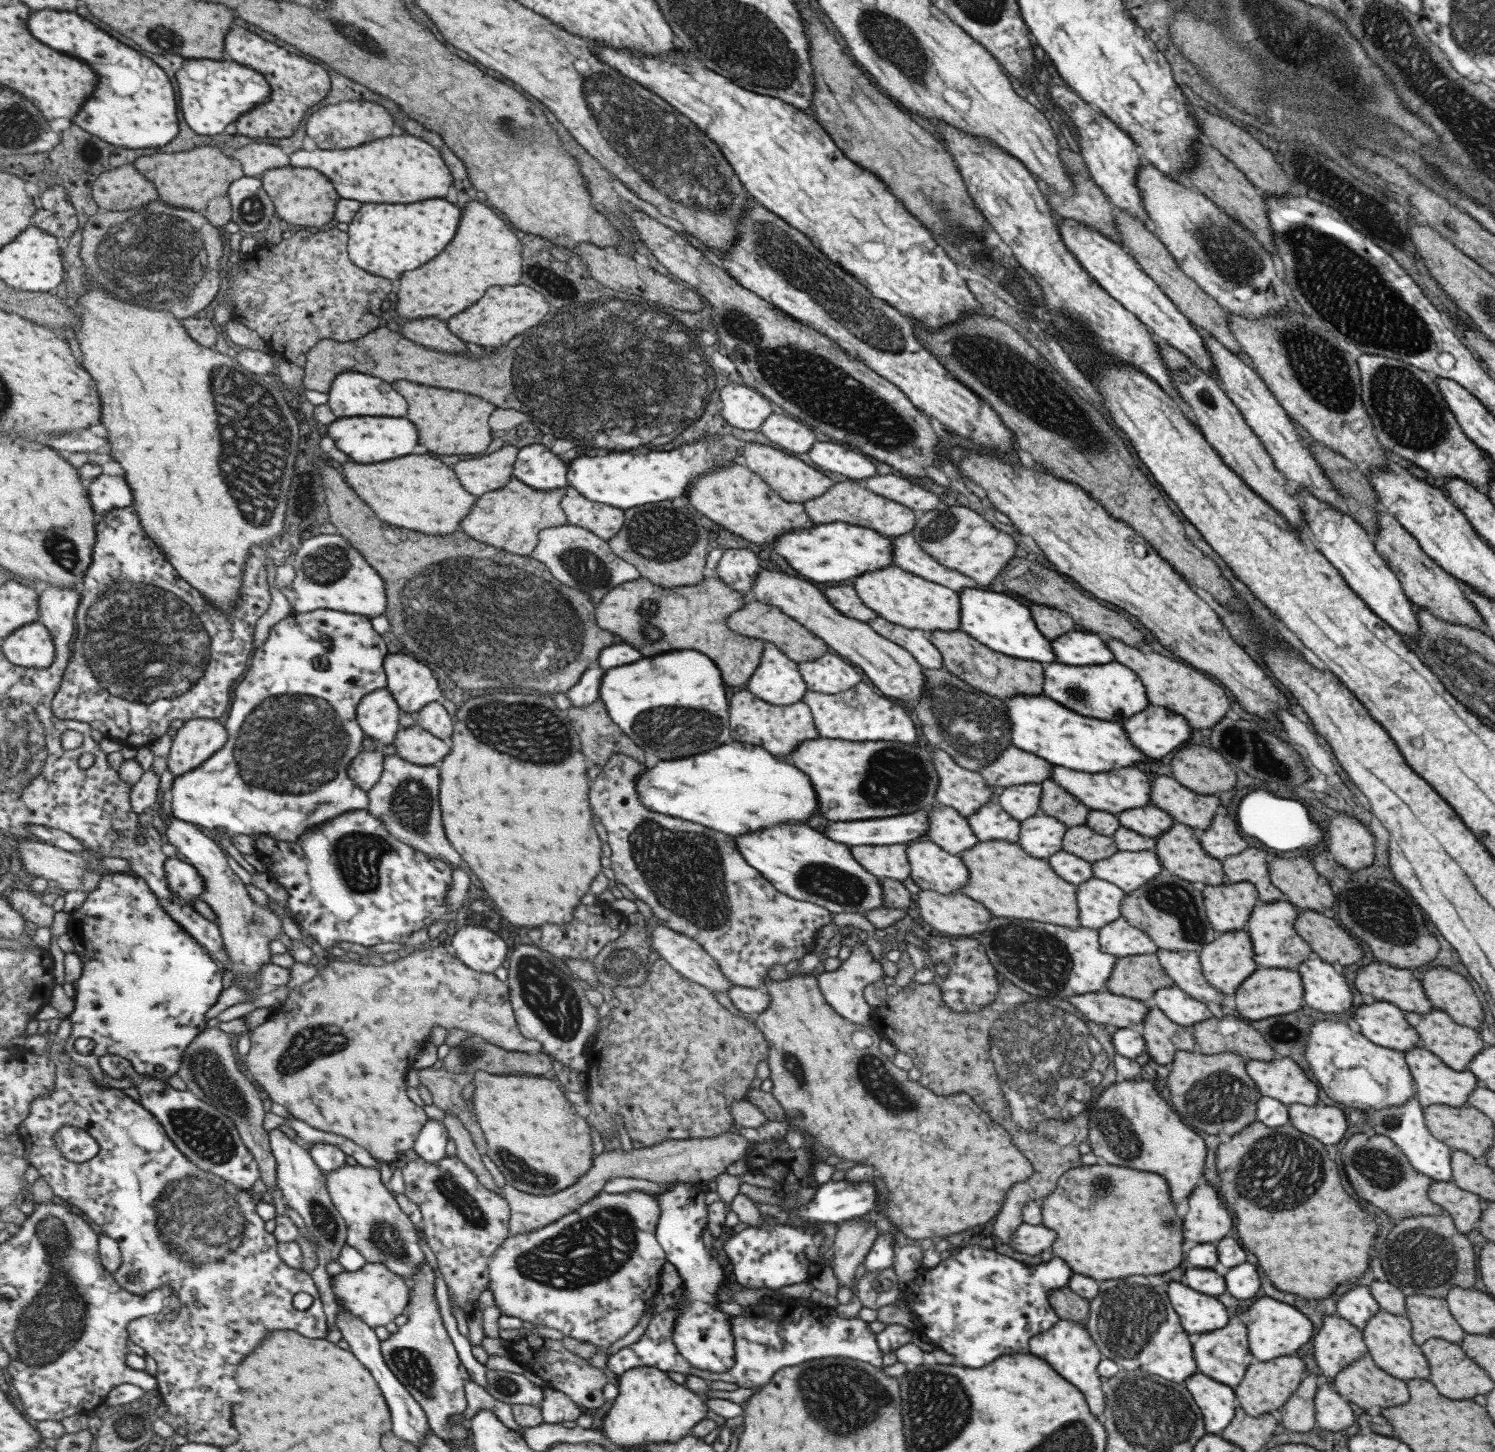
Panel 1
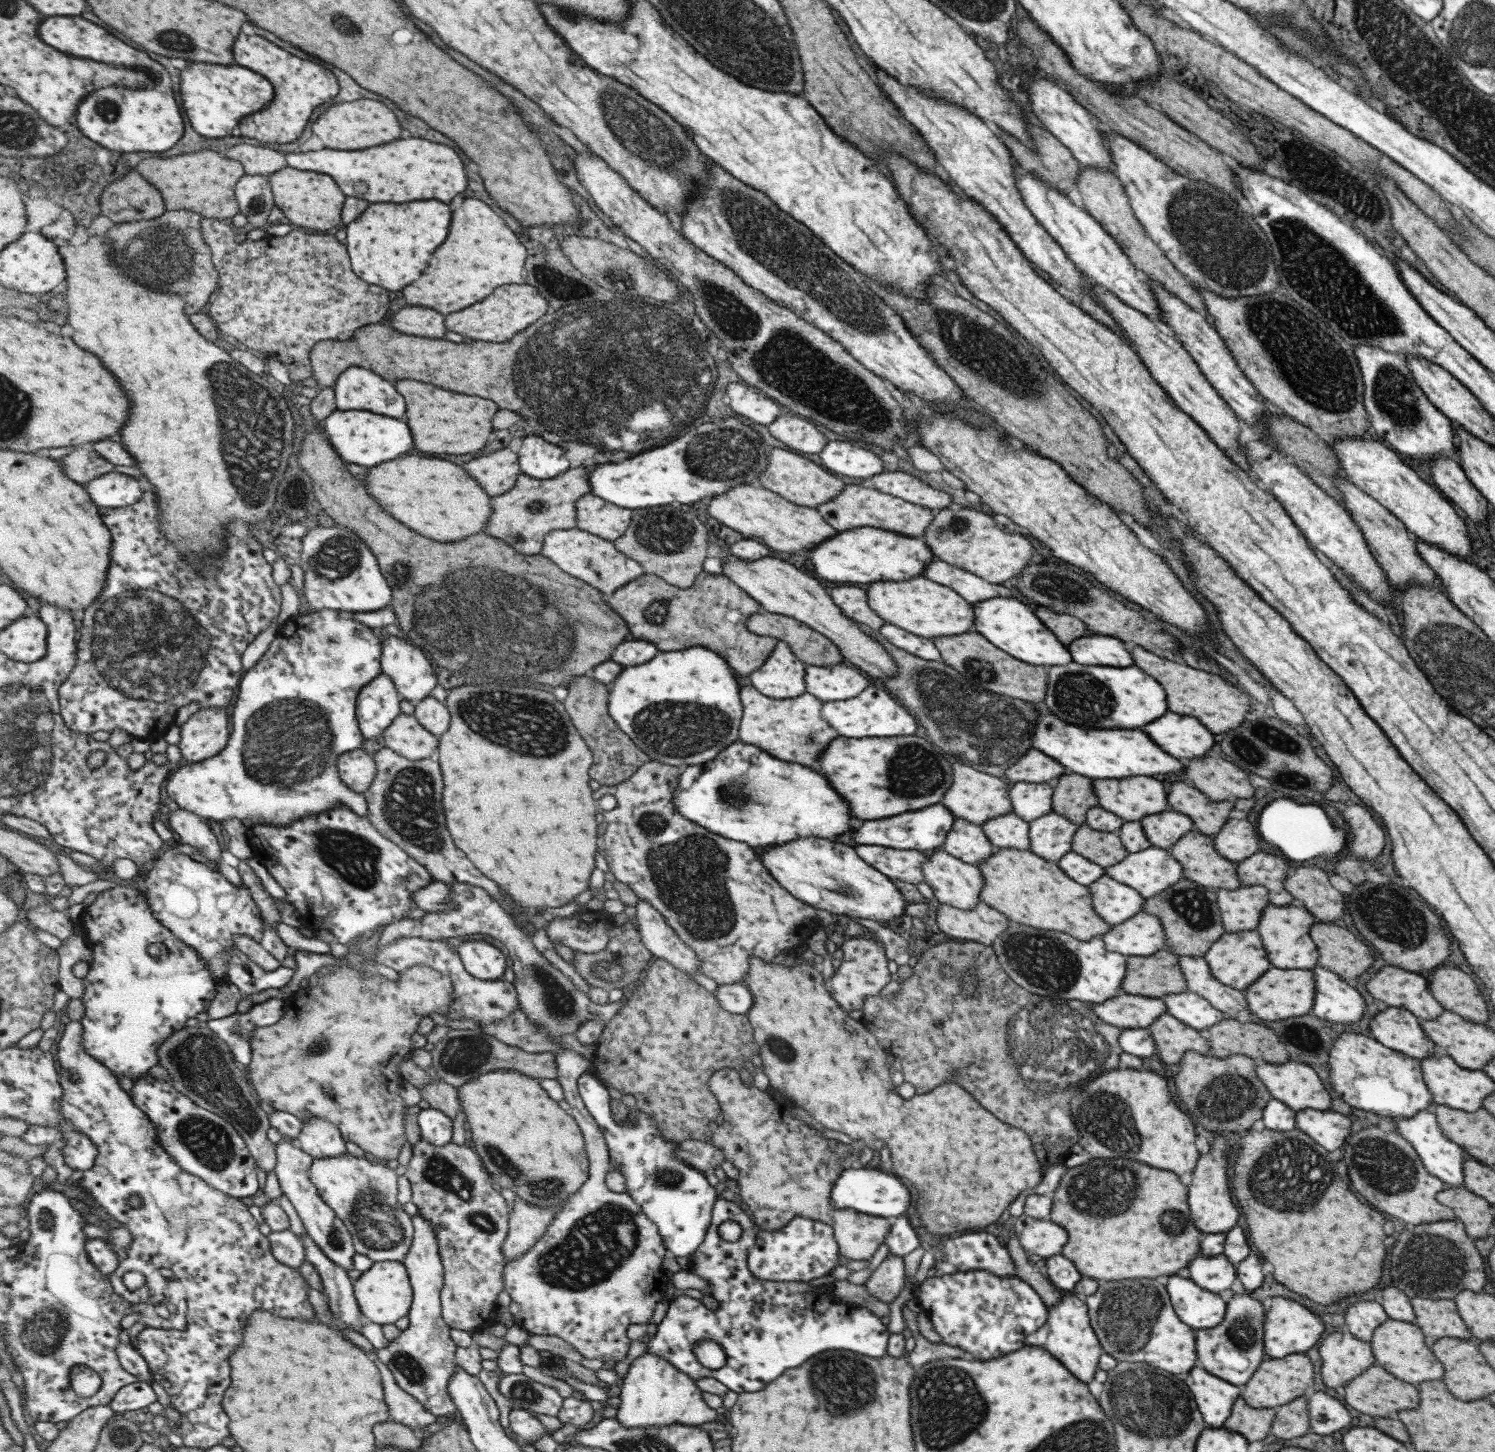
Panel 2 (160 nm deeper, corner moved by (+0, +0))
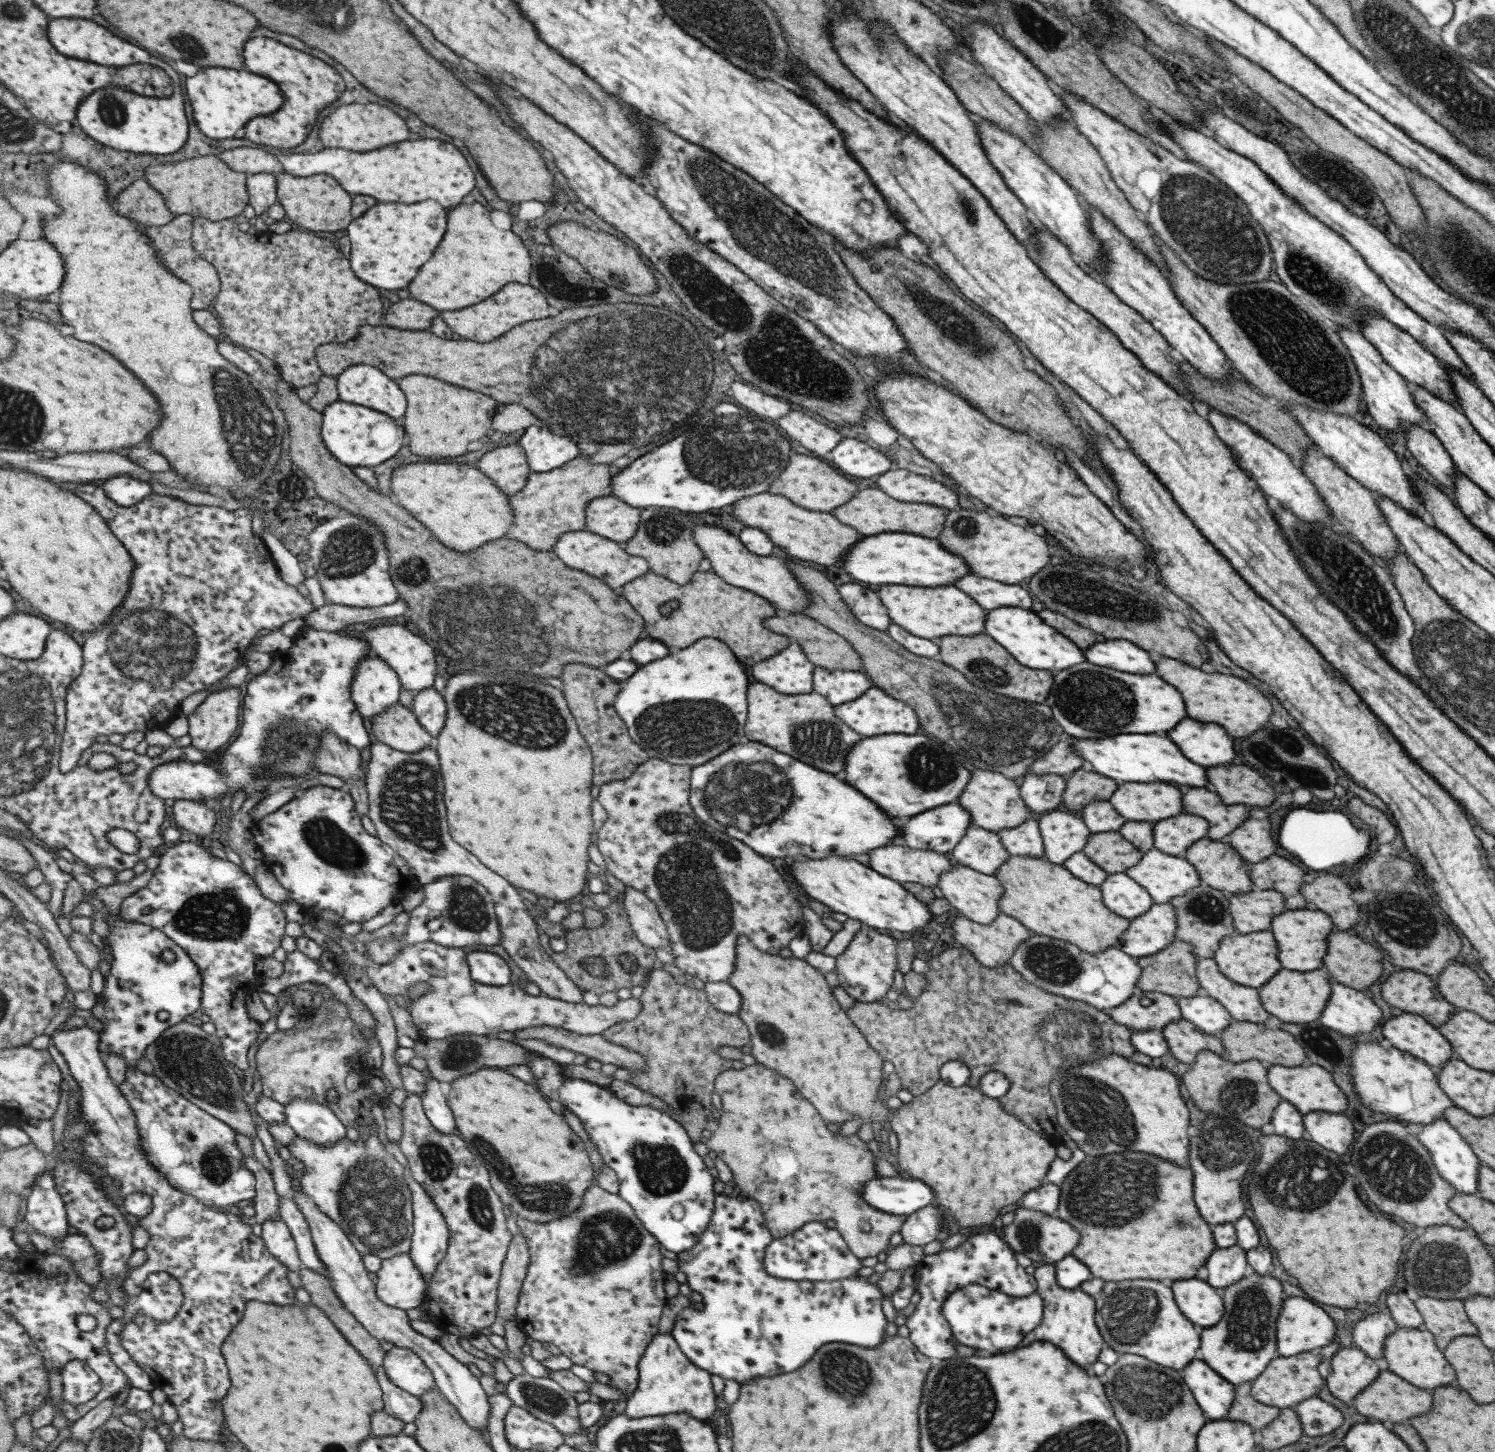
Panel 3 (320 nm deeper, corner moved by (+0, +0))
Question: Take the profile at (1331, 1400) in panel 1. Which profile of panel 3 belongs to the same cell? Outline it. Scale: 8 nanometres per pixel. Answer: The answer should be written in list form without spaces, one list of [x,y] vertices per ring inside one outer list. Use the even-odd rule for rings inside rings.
[[[1309,1397],[1292,1406],[1304,1436],[1321,1436],[1335,1430],[1343,1416],[1319,1397]]]

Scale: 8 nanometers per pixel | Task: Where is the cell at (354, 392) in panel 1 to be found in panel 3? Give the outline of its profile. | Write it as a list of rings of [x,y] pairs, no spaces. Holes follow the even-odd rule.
[[[370,364],[349,367],[338,376],[340,398],[369,408],[377,408],[393,418],[407,412],[407,396],[395,380]]]

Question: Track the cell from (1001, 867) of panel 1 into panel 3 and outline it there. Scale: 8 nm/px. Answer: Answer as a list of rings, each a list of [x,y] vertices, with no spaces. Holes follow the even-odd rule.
[[[1010,856],[994,874],[1002,886],[1000,912],[1020,922],[1031,933],[1065,940],[1085,953],[1113,947],[1130,920],[1113,914],[1102,901],[1099,887],[1075,878],[1065,867],[1043,858]]]

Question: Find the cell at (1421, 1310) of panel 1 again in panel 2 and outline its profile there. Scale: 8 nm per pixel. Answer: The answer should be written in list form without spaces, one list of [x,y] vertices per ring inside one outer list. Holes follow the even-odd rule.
[[[1423,1298],[1409,1299],[1414,1312],[1414,1324],[1420,1328],[1424,1343],[1429,1347],[1437,1339],[1458,1338],[1471,1339],[1469,1329],[1457,1316],[1453,1299],[1429,1300]]]

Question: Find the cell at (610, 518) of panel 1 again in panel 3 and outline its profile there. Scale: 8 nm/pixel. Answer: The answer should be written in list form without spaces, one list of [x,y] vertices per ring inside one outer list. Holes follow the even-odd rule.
[[[611,495],[592,500],[588,504],[586,516],[589,531],[626,544],[637,534],[641,512],[639,508]]]

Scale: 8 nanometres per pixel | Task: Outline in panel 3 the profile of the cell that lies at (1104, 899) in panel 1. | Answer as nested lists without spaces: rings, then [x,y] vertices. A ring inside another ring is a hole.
[[[1123,873],[1108,874],[1098,886],[1103,904],[1117,916],[1130,921],[1152,905],[1149,893]]]

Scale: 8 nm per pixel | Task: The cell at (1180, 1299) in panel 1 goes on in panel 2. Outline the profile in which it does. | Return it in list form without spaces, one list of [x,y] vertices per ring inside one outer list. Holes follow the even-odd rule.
[[[1171,1276],[1165,1286],[1177,1318],[1192,1330],[1217,1326],[1225,1314],[1226,1303],[1218,1294],[1197,1288],[1191,1282],[1189,1278]]]

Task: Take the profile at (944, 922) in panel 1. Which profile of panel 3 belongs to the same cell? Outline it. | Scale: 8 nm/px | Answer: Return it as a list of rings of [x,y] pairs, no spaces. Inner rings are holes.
[[[1000,912],[991,924],[977,924],[963,915],[955,917],[952,923],[952,938],[973,954],[975,961],[985,968],[998,968],[1007,965],[1009,957],[1015,953],[1020,942],[1029,938],[1032,933],[1014,918]]]

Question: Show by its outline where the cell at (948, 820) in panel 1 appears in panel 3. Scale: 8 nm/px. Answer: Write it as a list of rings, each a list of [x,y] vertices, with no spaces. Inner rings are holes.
[[[970,824],[964,837],[950,850],[949,856],[958,864],[994,876],[1000,864],[1010,854],[1001,844],[997,833]]]

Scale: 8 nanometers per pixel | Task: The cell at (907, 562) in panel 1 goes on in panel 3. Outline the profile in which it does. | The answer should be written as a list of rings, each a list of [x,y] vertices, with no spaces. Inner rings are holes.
[[[963,576],[954,584],[984,611],[1005,606],[1024,608],[1025,610],[1031,608],[1033,597],[1017,584],[1003,584],[978,576]]]

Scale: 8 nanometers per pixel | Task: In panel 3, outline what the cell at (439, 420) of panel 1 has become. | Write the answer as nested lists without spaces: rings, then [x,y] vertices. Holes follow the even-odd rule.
[[[423,374],[403,378],[401,388],[405,388],[405,394],[409,396],[409,416],[405,416],[405,430],[411,438],[411,450],[419,456],[463,456],[467,454],[471,442],[487,436],[493,428],[499,402],[491,396]]]

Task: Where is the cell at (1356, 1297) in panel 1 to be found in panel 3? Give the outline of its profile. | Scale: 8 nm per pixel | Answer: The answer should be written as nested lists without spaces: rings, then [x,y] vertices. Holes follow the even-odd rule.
[[[1370,1314],[1359,1320],[1353,1328],[1353,1342],[1369,1358],[1377,1360],[1383,1368],[1383,1345],[1386,1336],[1396,1331],[1395,1321],[1387,1314]]]

